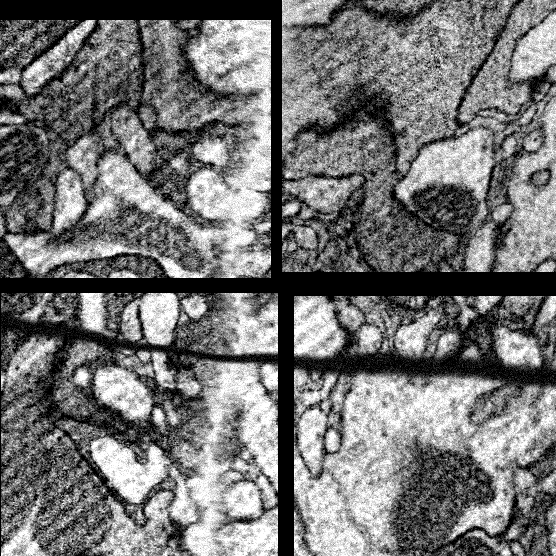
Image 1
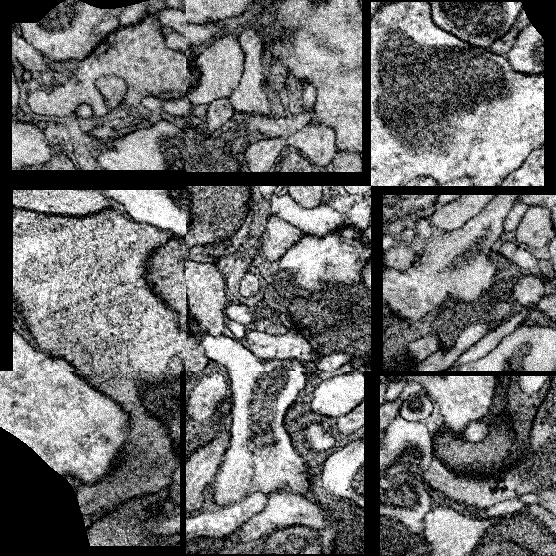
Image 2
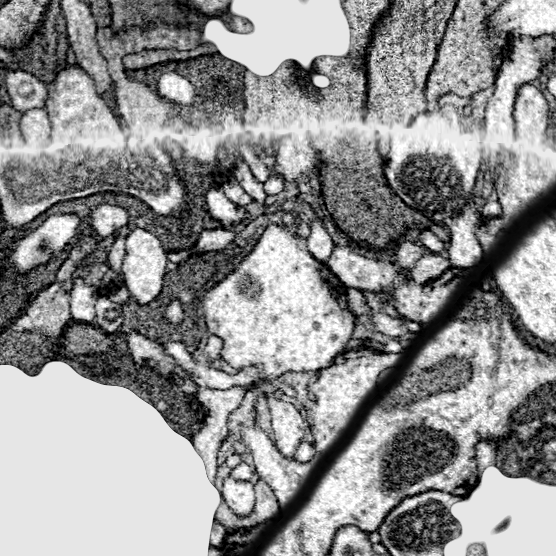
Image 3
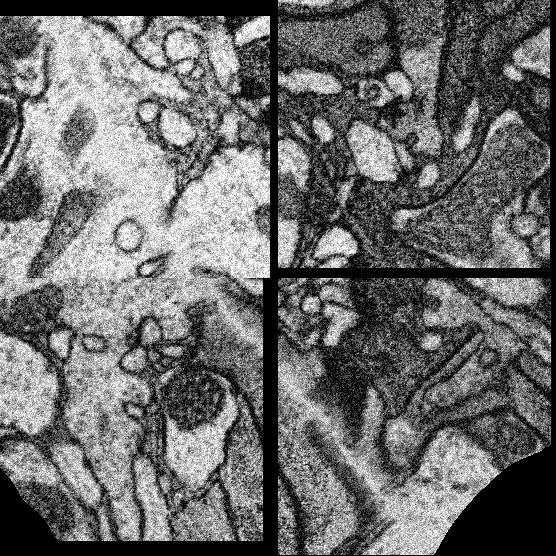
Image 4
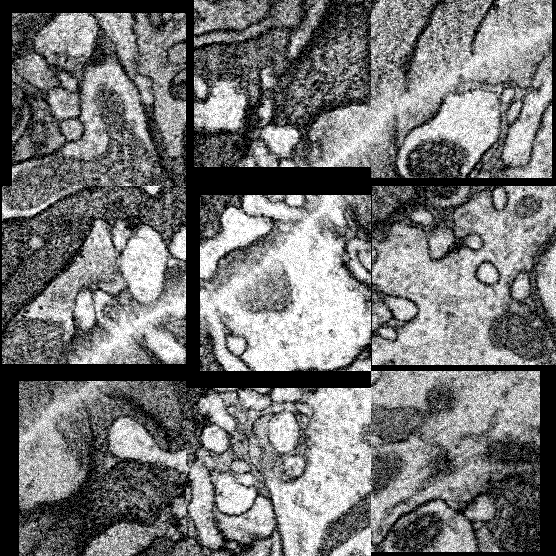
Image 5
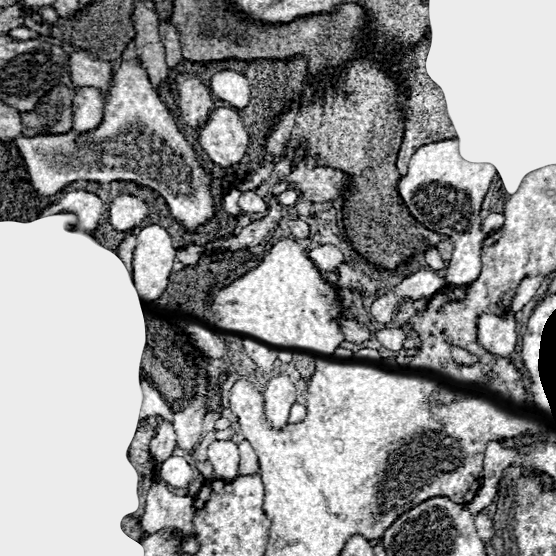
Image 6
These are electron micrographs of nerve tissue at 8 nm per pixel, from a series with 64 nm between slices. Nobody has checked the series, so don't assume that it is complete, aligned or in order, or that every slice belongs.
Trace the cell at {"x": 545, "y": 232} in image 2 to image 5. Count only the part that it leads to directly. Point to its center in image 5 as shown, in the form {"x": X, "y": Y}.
{"x": 231, "y": 498}

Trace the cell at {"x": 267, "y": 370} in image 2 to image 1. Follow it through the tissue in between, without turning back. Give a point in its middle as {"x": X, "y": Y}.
{"x": 125, "y": 217}

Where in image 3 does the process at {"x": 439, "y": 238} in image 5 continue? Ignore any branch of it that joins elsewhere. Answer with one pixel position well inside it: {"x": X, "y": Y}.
{"x": 431, "y": 267}

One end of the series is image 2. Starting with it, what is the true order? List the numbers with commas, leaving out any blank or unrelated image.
2, 1, 6, 3, 4, 5

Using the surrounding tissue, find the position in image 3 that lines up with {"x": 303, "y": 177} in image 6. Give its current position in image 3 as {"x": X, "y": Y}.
{"x": 284, "y": 168}

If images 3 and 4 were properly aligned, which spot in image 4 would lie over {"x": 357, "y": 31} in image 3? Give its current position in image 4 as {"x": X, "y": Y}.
{"x": 320, "y": 504}

